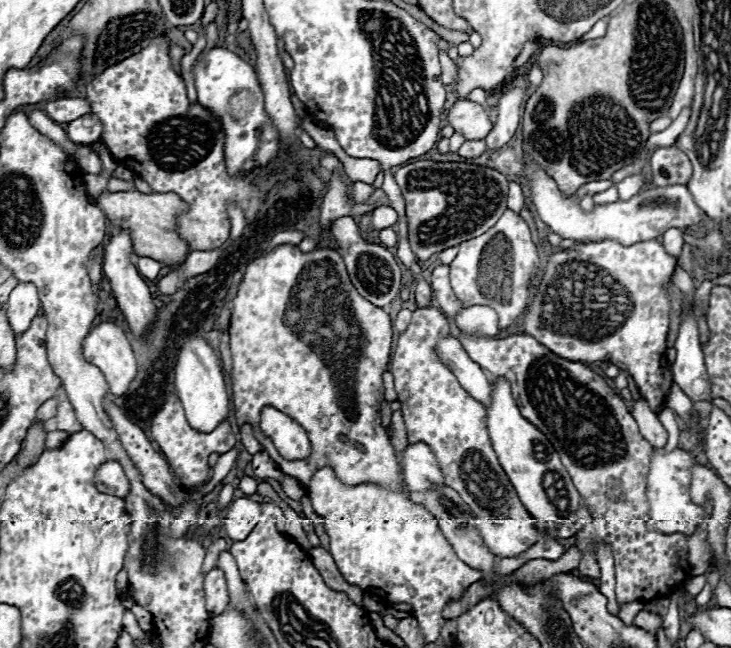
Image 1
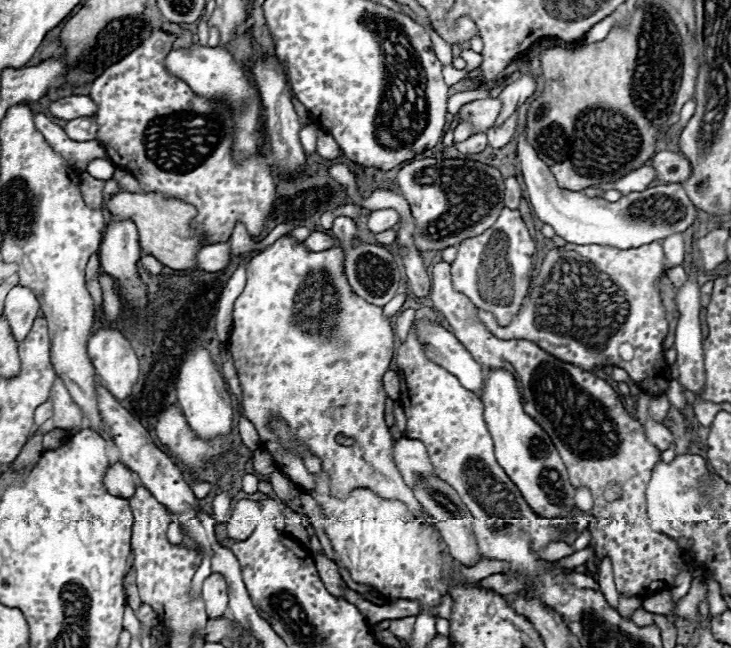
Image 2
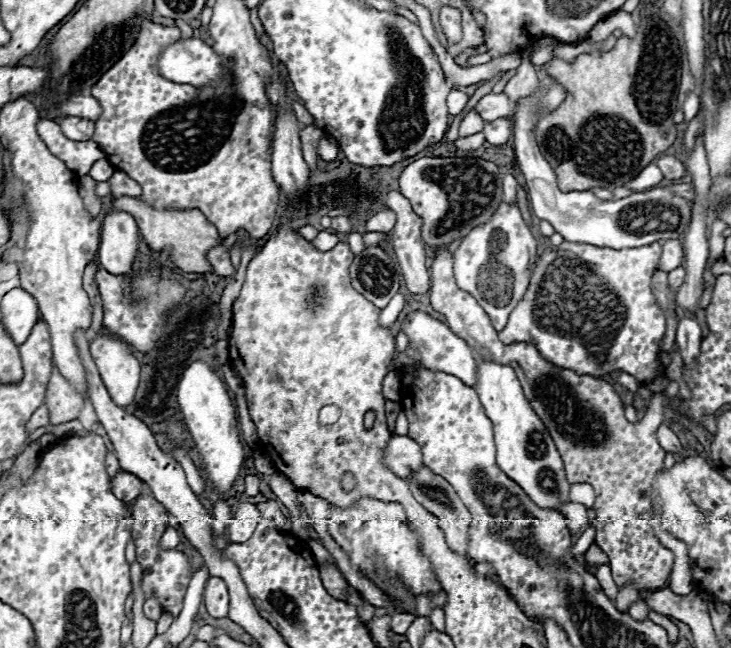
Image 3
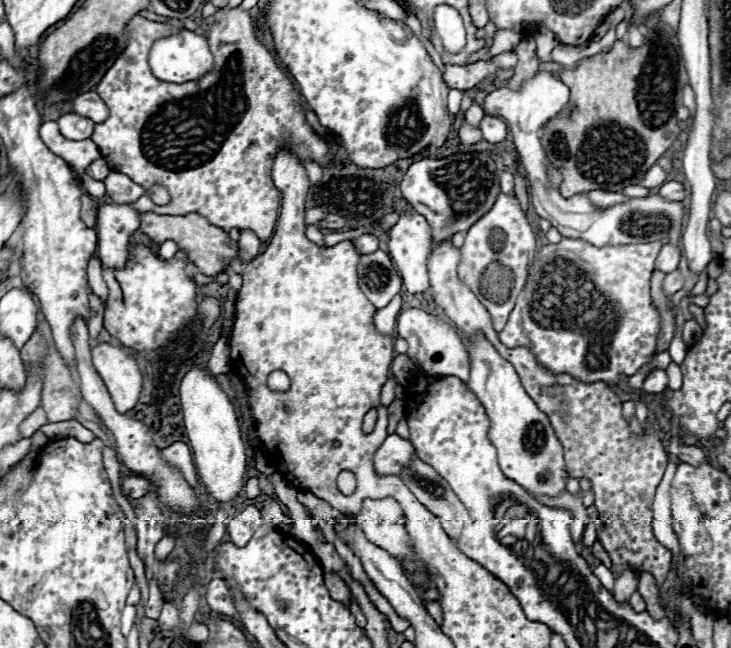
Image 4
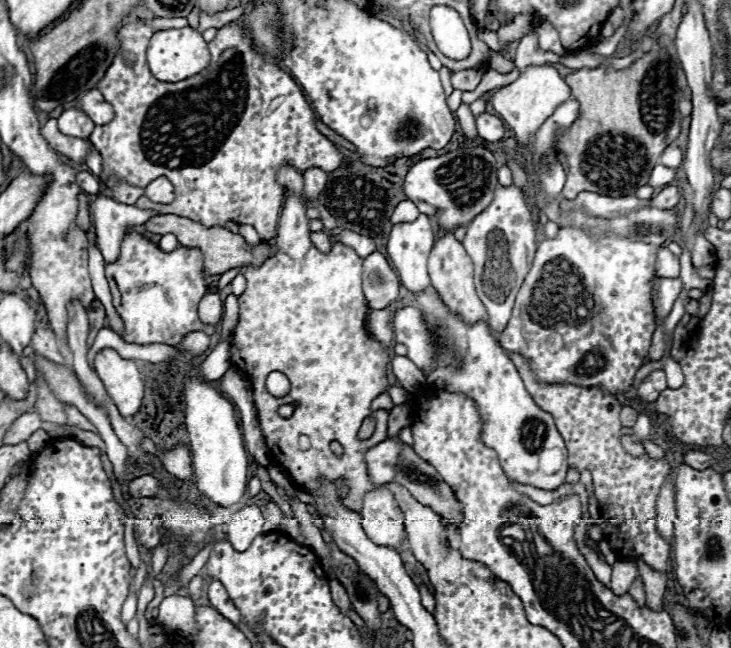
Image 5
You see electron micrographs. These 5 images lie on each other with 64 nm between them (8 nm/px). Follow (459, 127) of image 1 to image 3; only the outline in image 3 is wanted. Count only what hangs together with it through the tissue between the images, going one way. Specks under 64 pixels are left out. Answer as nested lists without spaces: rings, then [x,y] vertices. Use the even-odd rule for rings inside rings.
[[[558,82],[538,84],[538,88],[516,102],[512,102],[504,92],[500,94],[486,94],[474,106],[484,122],[492,122],[494,118],[510,118],[512,120],[512,134],[516,144],[516,160],[526,178],[528,196],[532,202],[532,212],[540,220],[548,220],[558,234],[564,236],[568,242],[582,242],[600,248],[628,248],[628,246],[644,246],[648,242],[658,240],[674,240],[684,234],[690,222],[692,206],[686,198],[674,196],[666,188],[650,188],[614,202],[602,202],[592,192],[560,192],[556,184],[556,174],[540,154],[540,148],[534,138],[534,126],[542,114],[556,110],[566,100],[566,90]]]

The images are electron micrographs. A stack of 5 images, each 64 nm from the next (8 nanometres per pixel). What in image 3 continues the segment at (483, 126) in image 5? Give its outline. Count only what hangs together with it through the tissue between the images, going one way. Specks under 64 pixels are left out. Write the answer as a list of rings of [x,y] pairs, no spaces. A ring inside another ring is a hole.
[[[500,118],[500,120],[492,120],[484,124],[484,134],[486,140],[494,146],[502,146],[508,142],[510,134],[512,134],[512,122],[508,118]]]

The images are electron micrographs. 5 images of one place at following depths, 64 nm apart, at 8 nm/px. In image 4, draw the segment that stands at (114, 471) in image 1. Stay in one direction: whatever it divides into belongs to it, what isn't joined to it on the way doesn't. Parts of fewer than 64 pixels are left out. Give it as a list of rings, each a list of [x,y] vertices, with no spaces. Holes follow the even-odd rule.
[[[130,476],[122,482],[122,490],[130,498],[142,498],[152,490],[152,482],[144,476]]]

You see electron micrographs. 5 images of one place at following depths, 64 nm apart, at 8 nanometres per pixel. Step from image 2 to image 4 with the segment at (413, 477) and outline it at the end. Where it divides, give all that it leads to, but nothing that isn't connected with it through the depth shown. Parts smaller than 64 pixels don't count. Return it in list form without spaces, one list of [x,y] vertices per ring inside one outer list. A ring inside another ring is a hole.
[[[388,436],[382,446],[374,452],[374,470],[380,476],[392,476],[400,474],[400,470],[414,458],[414,446],[400,438],[400,436]]]

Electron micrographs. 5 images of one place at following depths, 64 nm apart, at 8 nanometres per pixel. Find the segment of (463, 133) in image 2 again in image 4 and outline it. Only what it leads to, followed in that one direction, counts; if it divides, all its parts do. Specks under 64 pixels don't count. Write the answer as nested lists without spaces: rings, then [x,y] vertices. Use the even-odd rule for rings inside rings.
[[[472,104],[468,110],[466,110],[466,120],[468,124],[476,126],[478,128],[478,122],[484,118],[484,112],[482,112],[482,106],[480,104]]]

